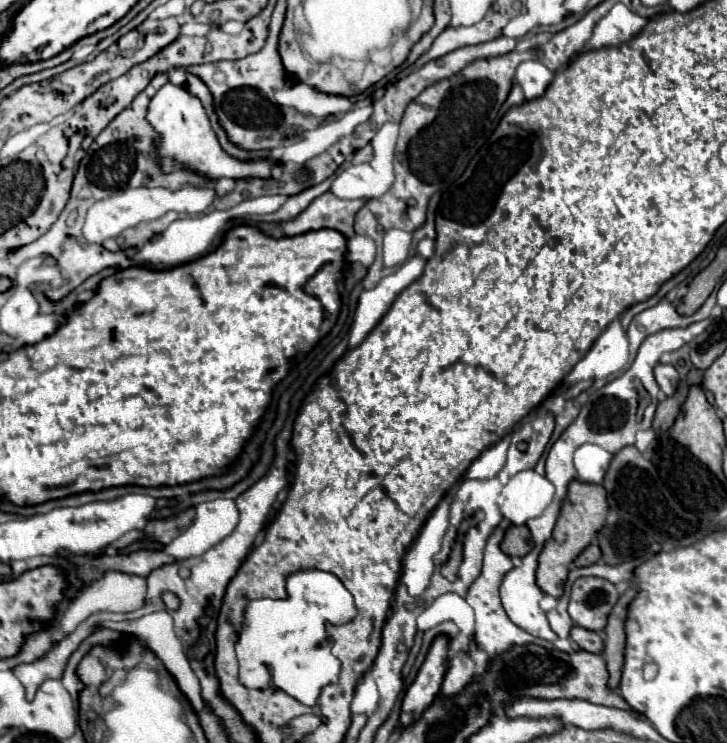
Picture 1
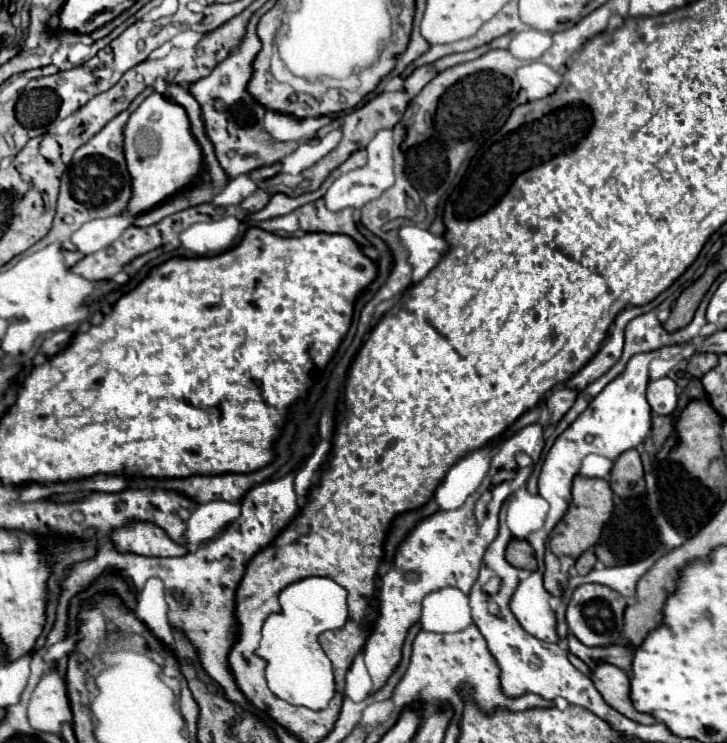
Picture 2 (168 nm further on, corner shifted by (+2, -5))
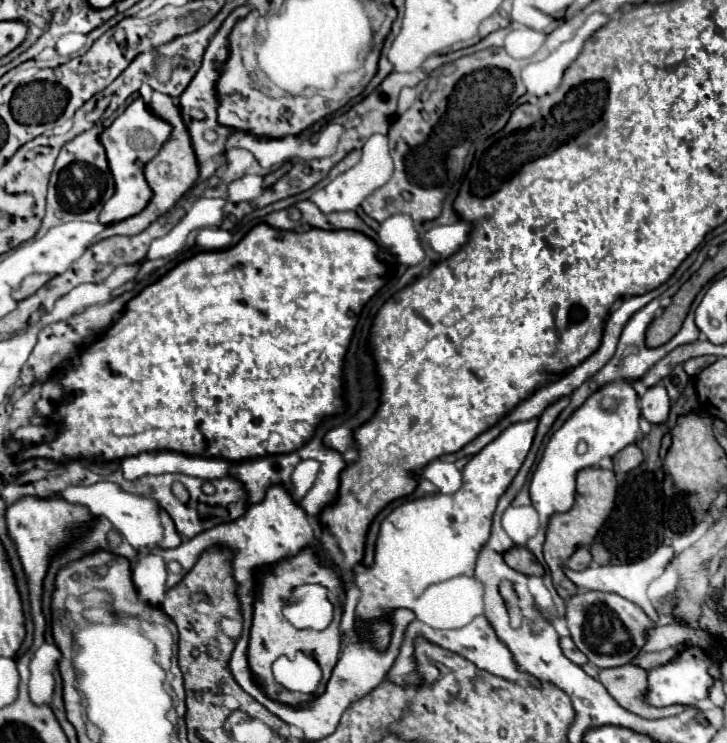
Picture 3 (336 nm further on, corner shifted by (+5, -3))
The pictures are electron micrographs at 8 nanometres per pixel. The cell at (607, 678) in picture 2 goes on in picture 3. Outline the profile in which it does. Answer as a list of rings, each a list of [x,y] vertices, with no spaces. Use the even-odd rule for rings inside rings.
[[[628,664],[618,668],[600,670],[598,678],[604,688],[610,692],[610,696],[624,706],[626,710],[632,710],[634,714],[640,714],[642,718],[664,718],[684,712],[688,706],[666,706],[666,708],[654,708],[646,704],[648,694],[648,670]]]

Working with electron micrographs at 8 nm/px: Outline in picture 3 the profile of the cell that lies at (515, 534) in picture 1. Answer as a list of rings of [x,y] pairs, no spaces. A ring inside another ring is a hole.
[[[514,546],[512,550],[508,550],[508,554],[504,554],[504,560],[508,562],[510,568],[514,568],[526,576],[540,576],[540,578],[544,576],[542,564],[536,560],[536,556],[528,548]]]

